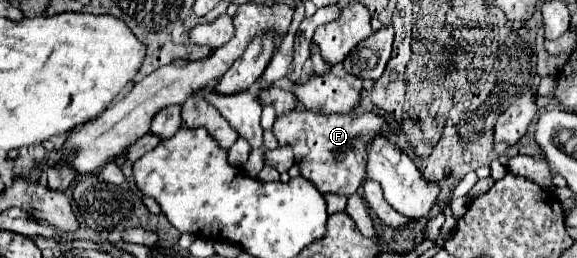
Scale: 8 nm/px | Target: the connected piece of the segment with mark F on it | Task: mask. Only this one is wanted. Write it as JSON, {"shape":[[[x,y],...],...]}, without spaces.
{"shape":[[[293,108],[281,116],[277,116],[275,124],[273,124],[273,134],[279,142],[279,146],[293,146],[295,152],[295,164],[301,168],[301,176],[307,178],[309,182],[313,182],[317,186],[317,190],[325,192],[335,192],[341,196],[349,196],[355,194],[361,186],[361,182],[365,180],[365,160],[367,160],[367,144],[371,142],[371,138],[375,138],[381,132],[391,132],[389,124],[385,122],[385,118],[377,116],[377,114],[363,114],[363,116],[351,116],[351,114],[317,114],[311,110],[299,110]]]}

